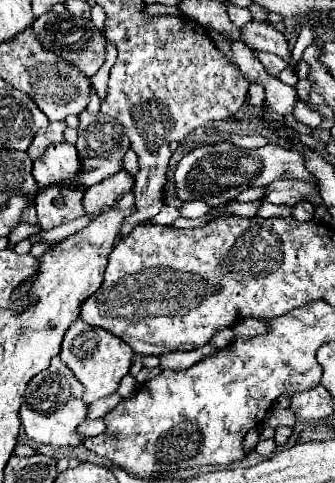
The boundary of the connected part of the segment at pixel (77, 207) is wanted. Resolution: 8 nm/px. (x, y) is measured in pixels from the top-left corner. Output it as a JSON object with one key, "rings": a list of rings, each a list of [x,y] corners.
{"rings":[[[47,187],[35,197],[35,209],[39,225],[47,231],[73,221],[83,215],[83,193],[85,189],[71,191],[69,187]]]}

